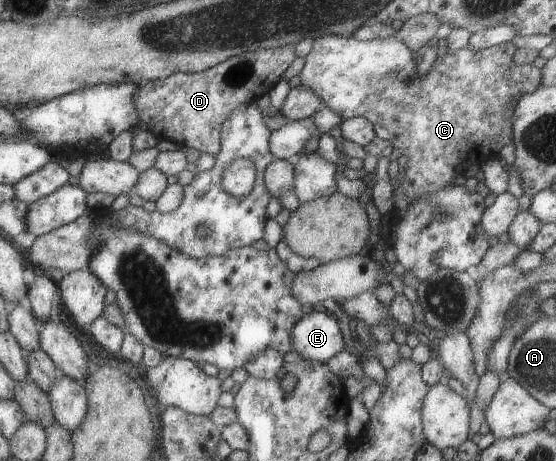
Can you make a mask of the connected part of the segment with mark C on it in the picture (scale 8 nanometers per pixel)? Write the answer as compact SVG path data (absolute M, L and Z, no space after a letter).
M328 34L328 36L322 36L322 38L312 40L311 49L303 58L303 67L297 76L300 79L300 85L304 86L304 88L308 88L308 90L312 90L321 100L322 104L330 108L330 110L333 110L334 114L338 114L342 120L354 118L356 116L366 118L366 120L372 124L376 137L388 141L393 148L396 148L402 155L406 156L406 165L403 167L404 176L402 176L399 184L402 186L406 201L408 204L411 204L416 198L428 196L428 194L440 190L442 186L448 186L448 184L452 185L452 180L454 180L458 174L463 174L464 171L472 165L480 167L480 164L486 162L492 155L498 156L499 150L505 144L512 141L510 118L513 118L513 109L510 108L508 102L510 102L510 100L518 100L520 94L524 95L525 93L530 93L540 86L540 69L531 64L514 64L514 62L512 62L514 50L514 46L510 43L498 44L478 50L470 48L468 44L464 48L458 50L448 50L448 52L445 52L440 58L435 58L430 66L430 70L423 76L420 76L420 74L416 72L418 54L413 53L401 40L397 40L395 36L388 36L384 39L378 38L369 41L359 41L352 36L346 37Z

